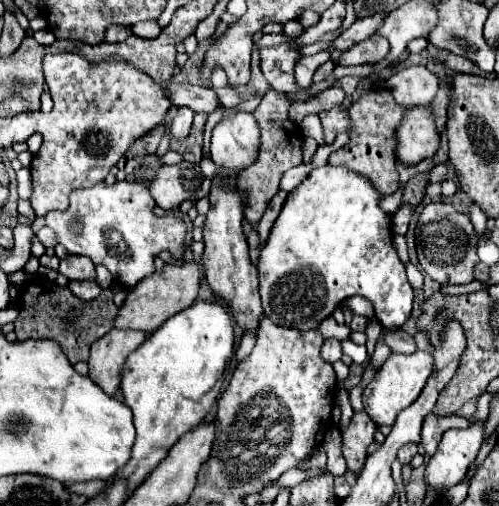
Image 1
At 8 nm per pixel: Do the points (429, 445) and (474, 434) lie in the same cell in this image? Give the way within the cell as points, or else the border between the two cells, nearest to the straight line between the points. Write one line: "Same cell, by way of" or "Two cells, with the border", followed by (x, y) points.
Two cells, with the border (431, 456), (435, 454), (445, 431), (468, 427), (471, 421)

